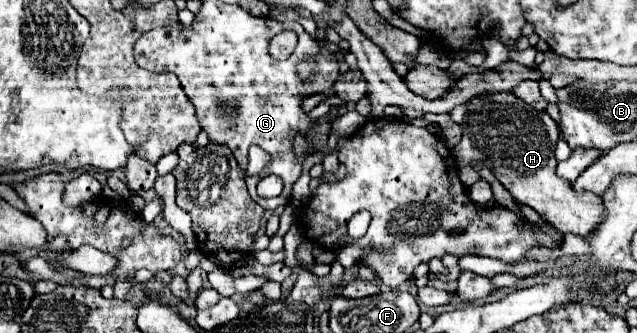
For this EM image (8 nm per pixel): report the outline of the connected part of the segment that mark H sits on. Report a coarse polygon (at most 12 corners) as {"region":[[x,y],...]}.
{"region":[[513,93],[469,101],[457,167],[585,237],[605,205],[557,177],[559,127]]}

